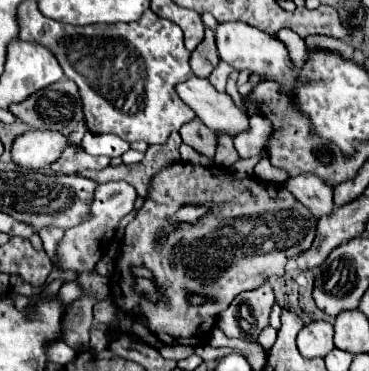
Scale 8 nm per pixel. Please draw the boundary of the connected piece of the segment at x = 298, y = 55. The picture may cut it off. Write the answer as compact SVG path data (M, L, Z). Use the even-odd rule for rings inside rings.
M282 29L282 31L278 31L278 39L288 45L292 61L300 67L302 61L304 61L304 55L306 55L306 43L304 43L304 39L298 37L292 29Z

